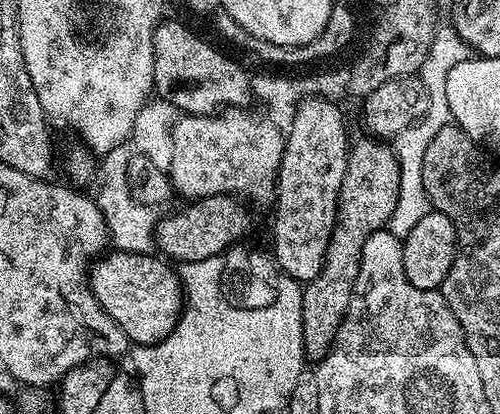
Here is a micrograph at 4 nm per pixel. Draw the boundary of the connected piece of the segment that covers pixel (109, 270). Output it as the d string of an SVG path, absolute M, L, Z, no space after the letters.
M118 249L112 252L92 262L89 268L93 297L97 297L101 309L105 309L107 316L127 334L132 344L160 343L175 328L183 312L183 285L176 270L155 253Z

